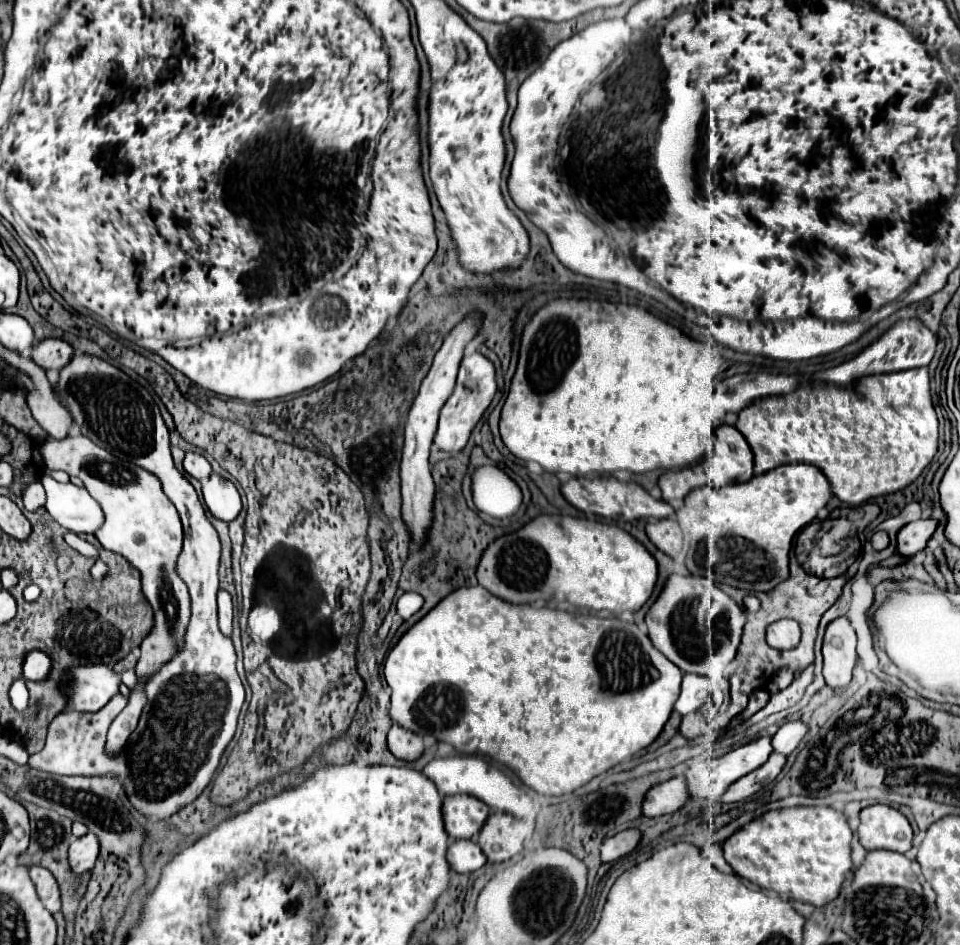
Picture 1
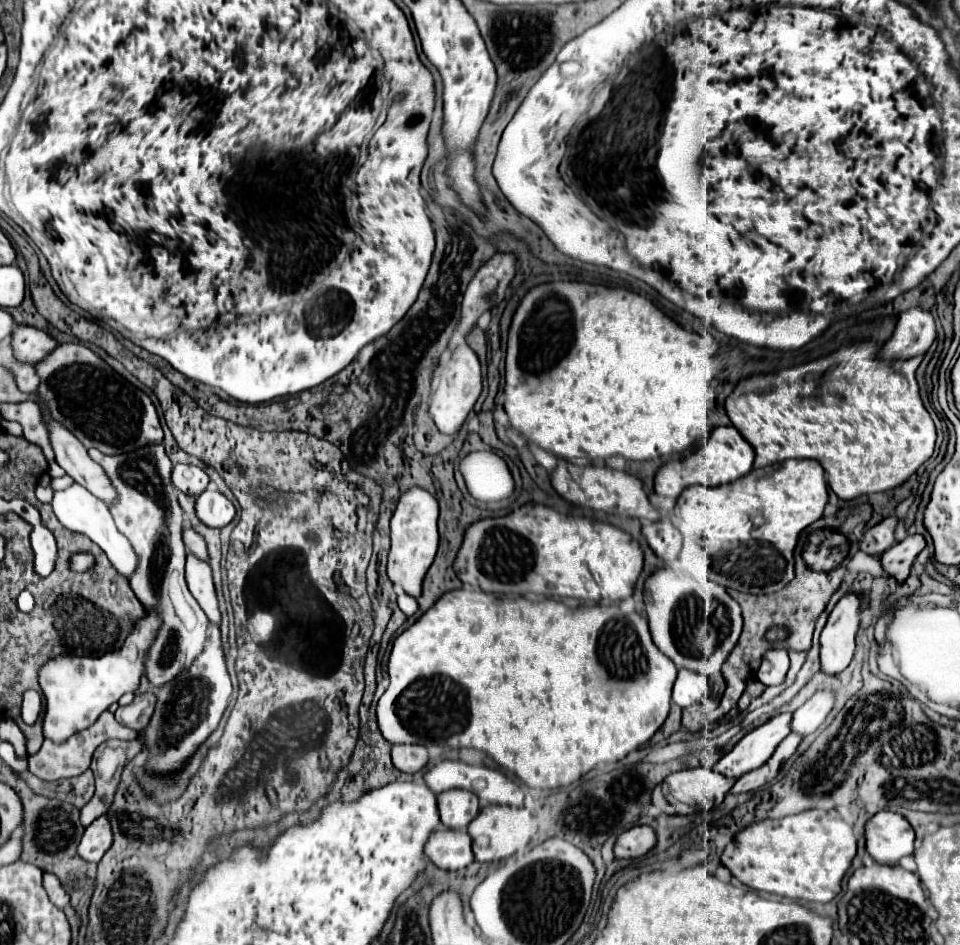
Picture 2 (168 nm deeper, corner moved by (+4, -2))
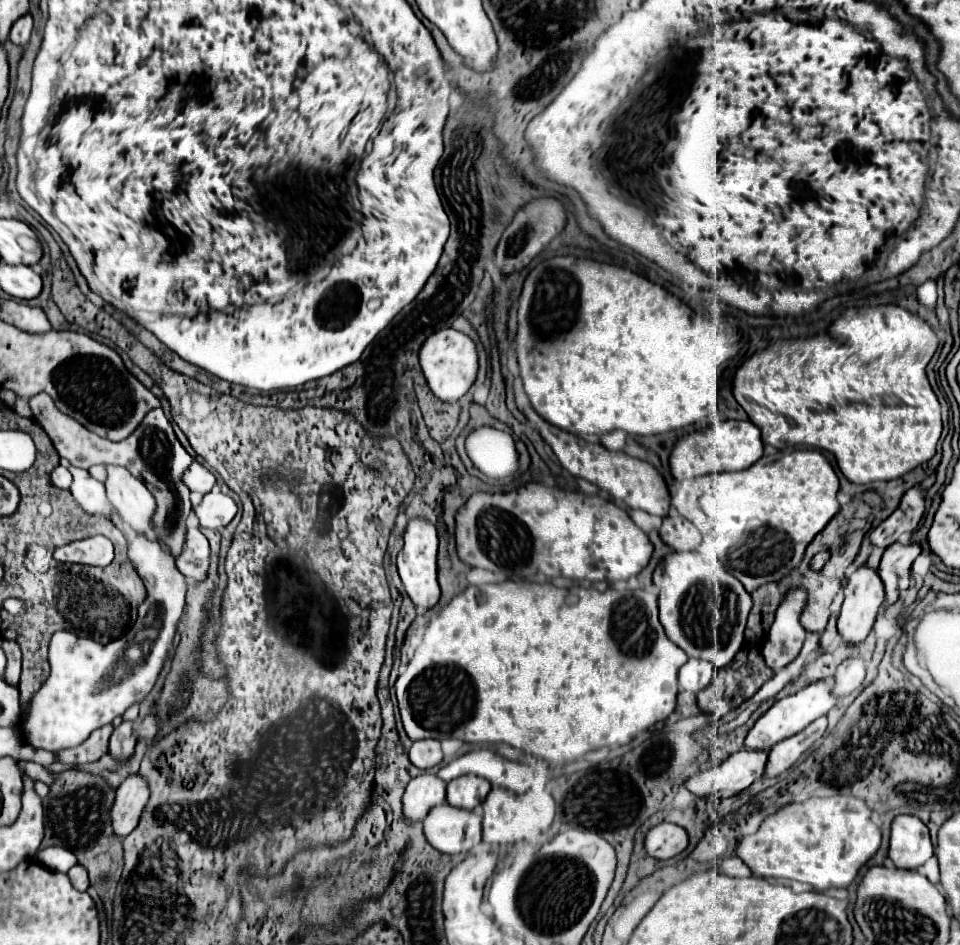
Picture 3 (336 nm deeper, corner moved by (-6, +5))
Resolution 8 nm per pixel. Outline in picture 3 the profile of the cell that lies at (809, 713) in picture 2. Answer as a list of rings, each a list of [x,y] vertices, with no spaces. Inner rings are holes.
[[[848,658],[844,660],[834,676],[834,688],[832,694],[836,698],[848,696],[852,690],[856,690],[866,676],[866,662],[862,658]]]

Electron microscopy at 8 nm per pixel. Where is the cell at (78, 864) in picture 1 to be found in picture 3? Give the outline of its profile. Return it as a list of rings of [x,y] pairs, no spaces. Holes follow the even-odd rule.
[[[128,776],[116,790],[116,800],[110,810],[112,830],[118,838],[126,838],[138,824],[140,812],[148,802],[148,784],[142,776]]]

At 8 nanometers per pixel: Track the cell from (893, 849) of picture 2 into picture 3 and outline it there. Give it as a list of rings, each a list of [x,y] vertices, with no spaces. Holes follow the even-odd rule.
[[[900,814],[892,820],[888,858],[898,868],[920,868],[932,852],[928,826],[918,816]]]

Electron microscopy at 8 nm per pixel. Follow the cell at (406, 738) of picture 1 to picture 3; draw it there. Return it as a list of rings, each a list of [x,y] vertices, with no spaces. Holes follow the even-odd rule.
[[[416,740],[410,746],[410,762],[416,768],[432,768],[442,762],[442,748],[438,740]]]

